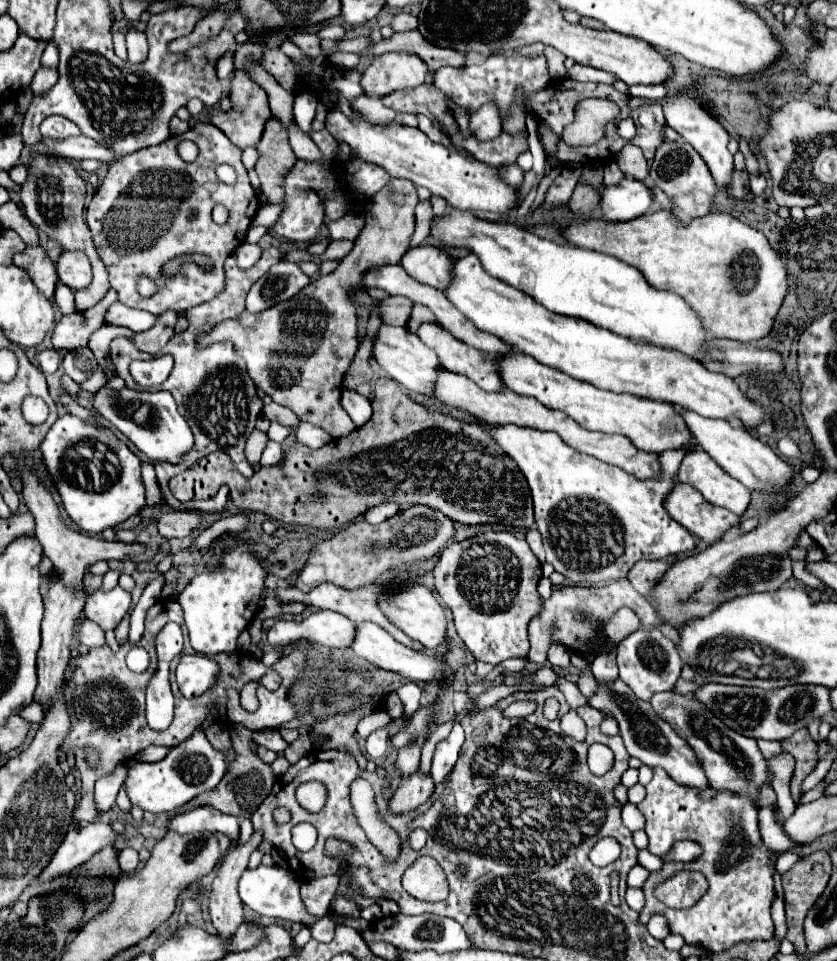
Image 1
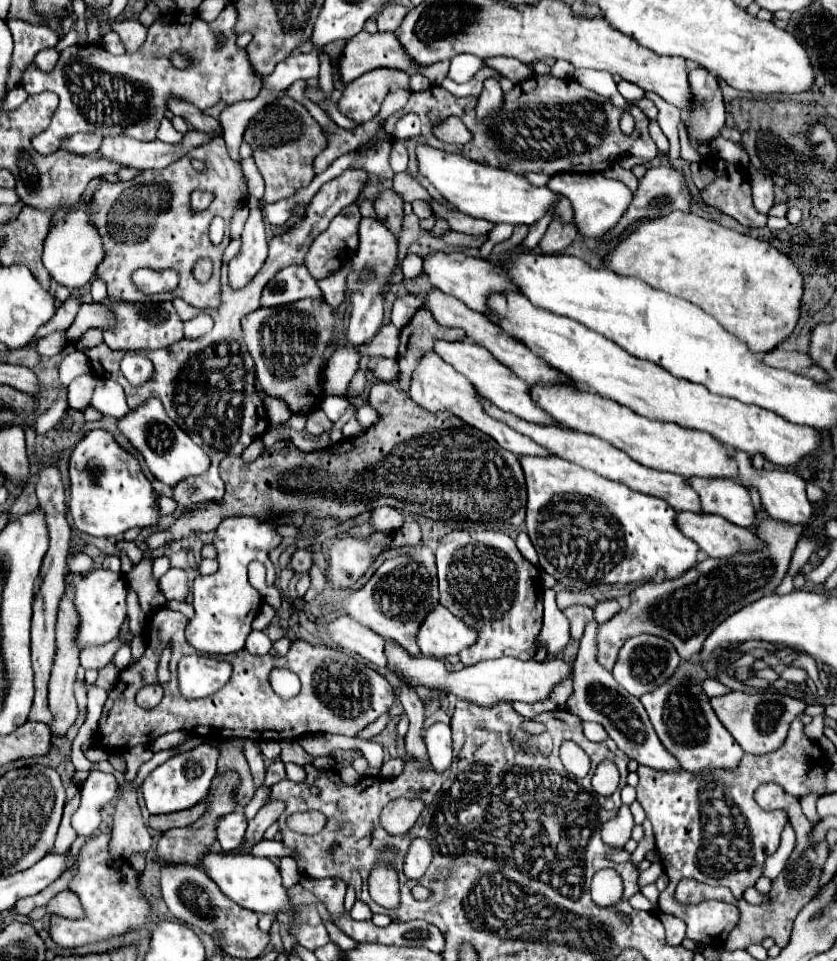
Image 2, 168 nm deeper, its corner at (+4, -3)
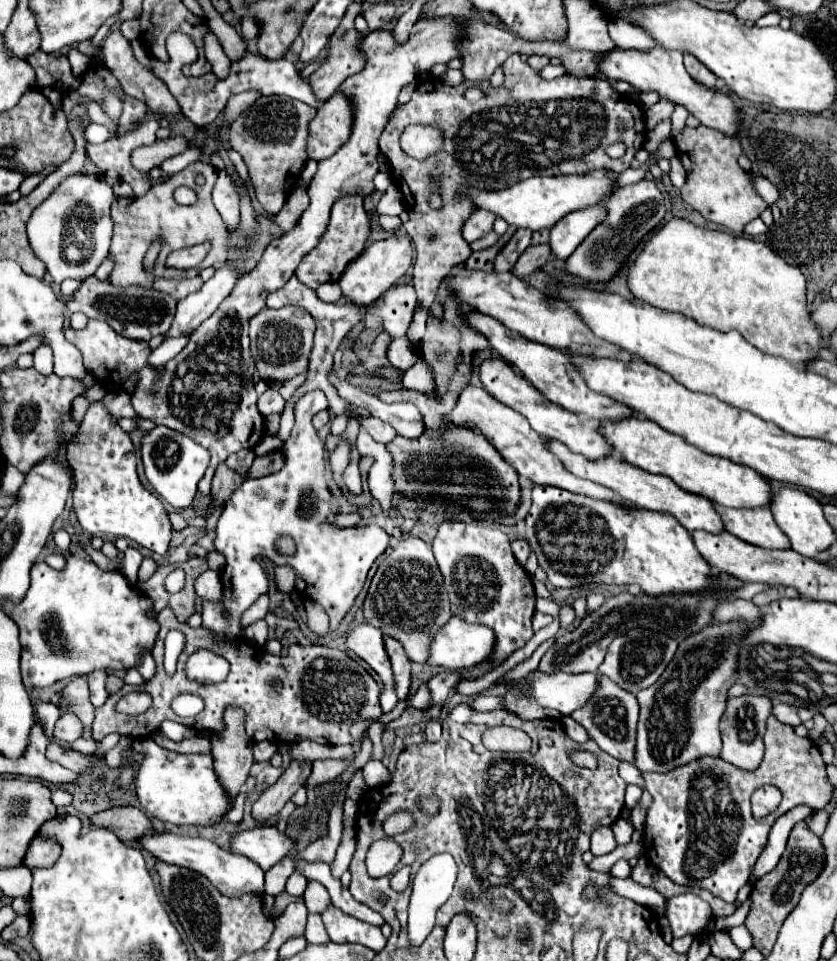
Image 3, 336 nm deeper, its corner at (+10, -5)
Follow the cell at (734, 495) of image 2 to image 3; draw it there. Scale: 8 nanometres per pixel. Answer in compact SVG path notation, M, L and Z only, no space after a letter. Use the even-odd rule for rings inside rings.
M713 503L717 515L721 517L725 529L735 537L765 547L765 549L787 549L791 547L787 535L775 525L769 507L743 507L727 509L719 503Z

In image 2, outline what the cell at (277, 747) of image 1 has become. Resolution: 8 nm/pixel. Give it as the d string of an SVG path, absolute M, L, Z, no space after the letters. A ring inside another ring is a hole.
M261 741L259 747L261 747L261 753L263 753L267 759L277 759L279 753L281 753L281 747L279 747L277 741Z

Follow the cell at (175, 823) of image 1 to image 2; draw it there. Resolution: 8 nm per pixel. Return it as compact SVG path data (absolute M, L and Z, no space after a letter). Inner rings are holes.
M235 811L231 815L225 815L217 825L217 839L221 841L223 851L235 851L245 843L245 831L247 831L247 817L243 811Z

